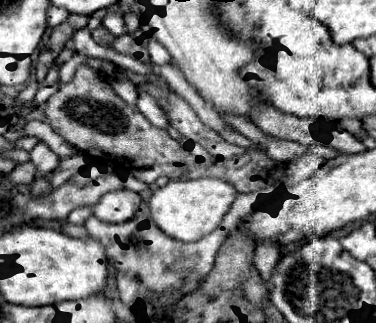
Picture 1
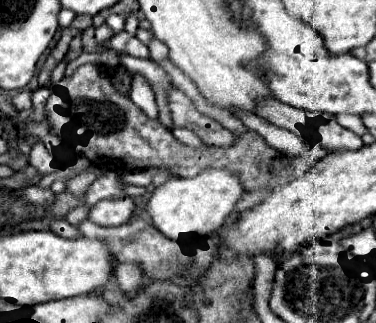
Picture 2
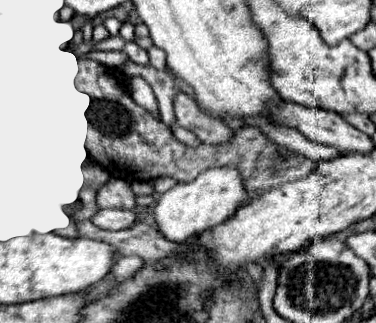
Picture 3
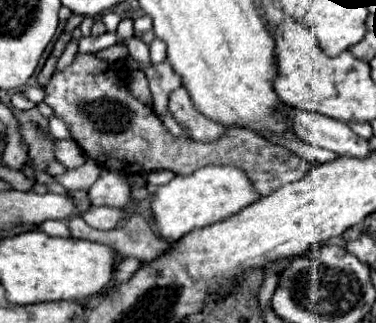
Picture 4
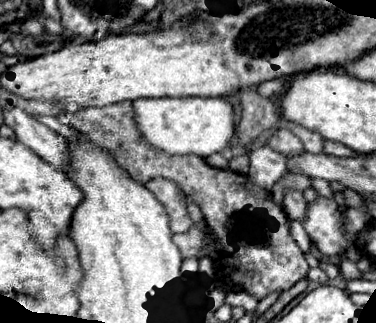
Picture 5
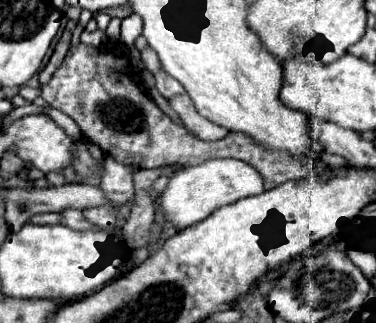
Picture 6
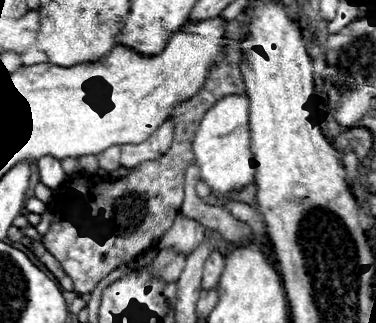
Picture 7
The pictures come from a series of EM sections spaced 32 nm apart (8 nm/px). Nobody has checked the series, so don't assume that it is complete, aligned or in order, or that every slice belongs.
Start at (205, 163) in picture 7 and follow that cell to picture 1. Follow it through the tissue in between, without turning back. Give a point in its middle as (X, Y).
(188, 208)

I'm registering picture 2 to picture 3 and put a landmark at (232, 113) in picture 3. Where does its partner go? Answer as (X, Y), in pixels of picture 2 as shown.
(231, 113)

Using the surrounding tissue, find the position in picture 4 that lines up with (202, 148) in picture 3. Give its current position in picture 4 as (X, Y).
(198, 147)

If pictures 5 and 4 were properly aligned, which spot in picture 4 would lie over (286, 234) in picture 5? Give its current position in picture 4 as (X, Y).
(73, 123)

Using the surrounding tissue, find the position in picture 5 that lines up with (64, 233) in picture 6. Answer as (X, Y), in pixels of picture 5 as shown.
(330, 134)

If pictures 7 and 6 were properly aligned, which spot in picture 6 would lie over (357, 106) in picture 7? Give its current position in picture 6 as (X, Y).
(290, 306)

